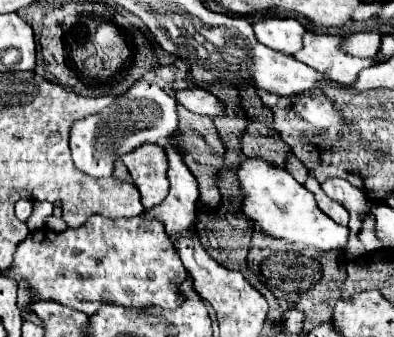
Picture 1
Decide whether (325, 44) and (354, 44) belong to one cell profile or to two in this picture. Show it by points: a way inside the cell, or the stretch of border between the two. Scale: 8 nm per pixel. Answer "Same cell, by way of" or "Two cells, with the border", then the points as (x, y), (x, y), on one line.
Two cells, with the border (345, 36), (342, 47), (343, 50), (347, 51), (347, 54), (363, 58), (373, 58)

